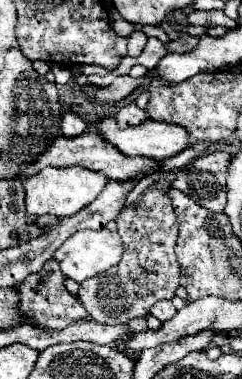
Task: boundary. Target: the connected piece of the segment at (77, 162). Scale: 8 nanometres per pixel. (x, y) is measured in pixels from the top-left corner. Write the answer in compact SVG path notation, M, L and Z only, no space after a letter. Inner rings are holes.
M84 132L82 136L76 136L76 138L64 138L64 136L58 136L54 140L54 144L50 146L50 150L46 150L38 162L34 162L34 166L30 166L26 170L24 176L34 176L38 174L42 168L46 166L56 166L56 168L66 168L66 166L82 166L82 168L88 168L92 172L102 172L106 174L110 180L114 182L128 182L130 178L144 178L144 176L150 176L150 174L156 174L160 172L160 162L156 160L148 160L144 156L126 156L122 154L116 146L110 146L110 142L106 142L98 132Z

